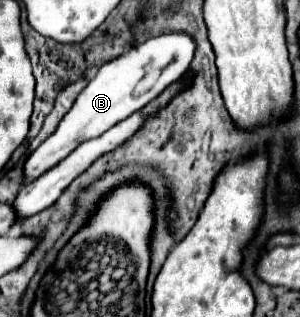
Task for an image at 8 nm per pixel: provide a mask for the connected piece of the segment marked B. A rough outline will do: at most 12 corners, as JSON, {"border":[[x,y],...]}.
{"border":[[161,33],[101,65],[25,161],[43,175],[189,69],[197,43]]}

